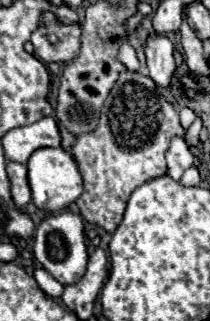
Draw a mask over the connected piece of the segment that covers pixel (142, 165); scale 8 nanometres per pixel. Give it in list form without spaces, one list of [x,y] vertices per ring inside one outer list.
[[[140,72],[120,74],[104,102],[100,126],[92,134],[78,136],[72,146],[84,180],[84,192],[76,200],[84,220],[112,234],[122,222],[130,194],[144,182],[166,174],[164,152],[174,134],[184,134],[178,122],[178,110],[160,94],[152,78]]]

